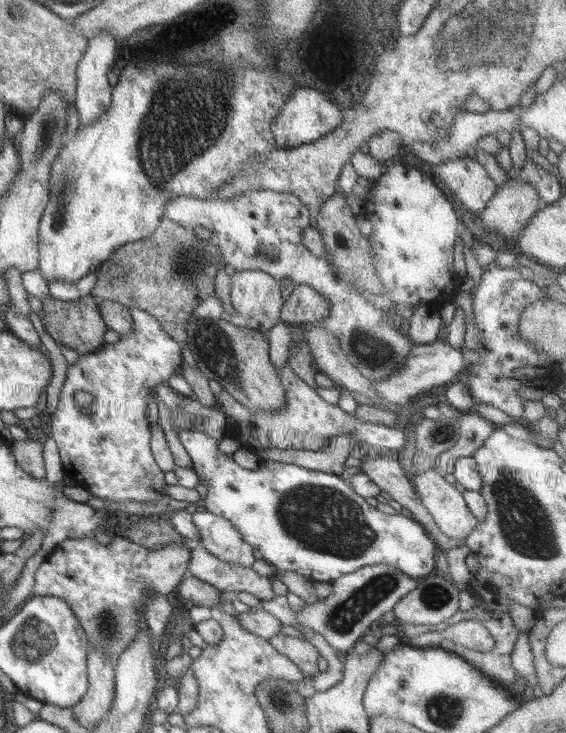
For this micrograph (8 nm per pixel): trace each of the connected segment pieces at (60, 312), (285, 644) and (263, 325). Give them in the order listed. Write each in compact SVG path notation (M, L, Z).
M48 294L46 298L42 298L44 310L42 322L46 332L58 345L62 344L64 347L74 349L80 355L100 349L105 344L104 336L107 332L107 325L100 316L98 304L100 304L100 298L93 297L91 294L82 296L78 300L58 300Z
M281 633L271 636L268 641L278 652L294 661L299 670L305 674L306 679L311 679L318 674L319 652L310 641Z
M254 270L236 271L231 278L230 300L236 312L246 320L247 328L265 333L281 321L281 308L284 304L284 298L282 298L280 281L266 275L264 272Z

